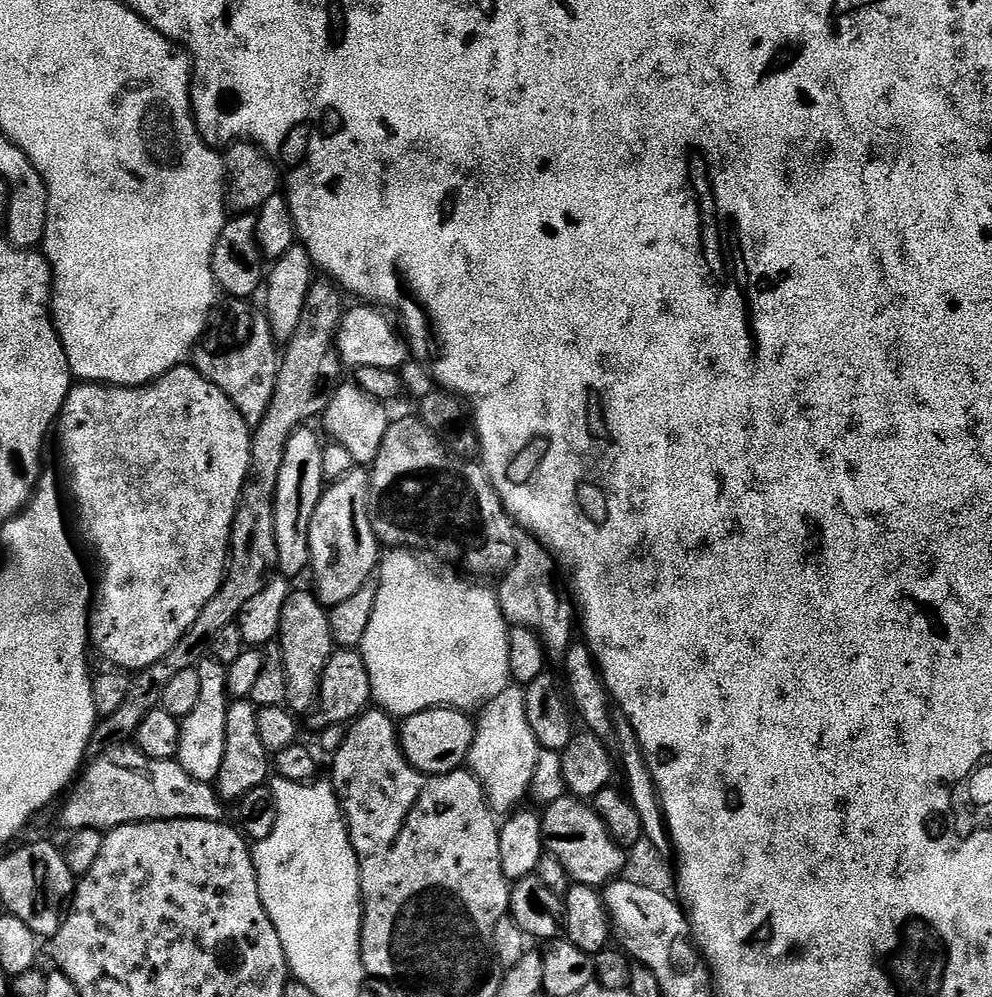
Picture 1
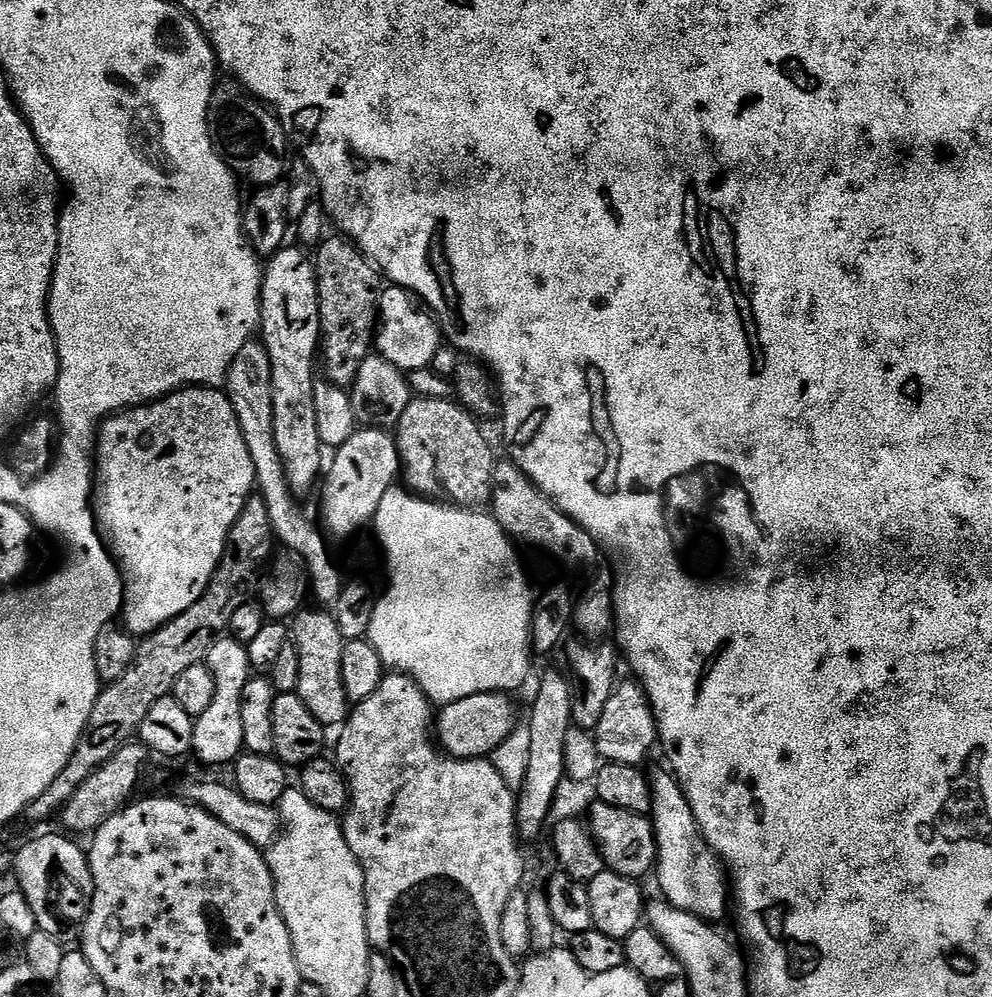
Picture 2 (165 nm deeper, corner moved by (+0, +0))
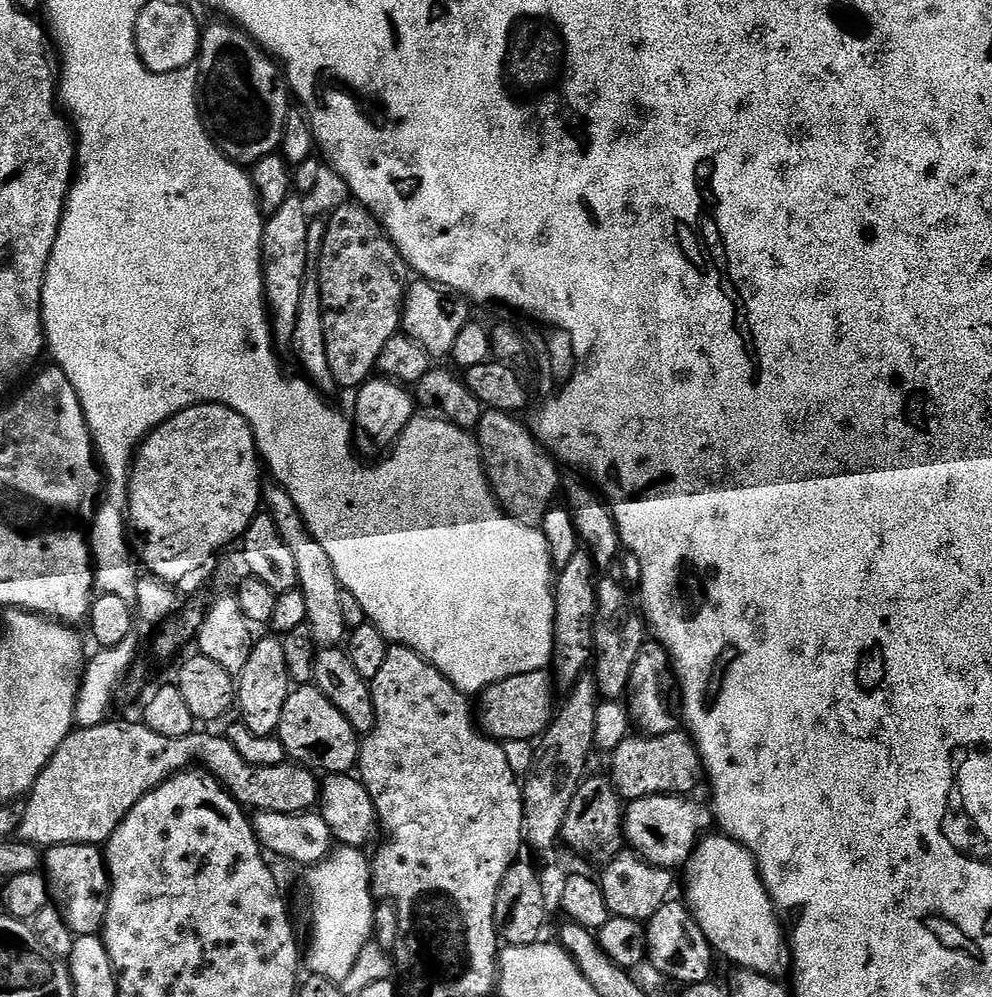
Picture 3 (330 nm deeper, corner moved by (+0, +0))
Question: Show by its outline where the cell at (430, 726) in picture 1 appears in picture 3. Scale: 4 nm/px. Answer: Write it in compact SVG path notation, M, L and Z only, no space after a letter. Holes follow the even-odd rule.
M547 671L518 674L502 682L492 684L479 693L478 724L485 736L497 741L529 740L535 741L543 736L554 715L554 680Z

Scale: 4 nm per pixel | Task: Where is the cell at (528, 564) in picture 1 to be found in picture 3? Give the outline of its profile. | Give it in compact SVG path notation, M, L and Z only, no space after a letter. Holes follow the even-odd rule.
M481 411L474 439L480 446L480 463L488 473L488 485L501 508L522 524L539 526L562 488L557 461L538 443L529 425L527 428L520 418L507 412Z

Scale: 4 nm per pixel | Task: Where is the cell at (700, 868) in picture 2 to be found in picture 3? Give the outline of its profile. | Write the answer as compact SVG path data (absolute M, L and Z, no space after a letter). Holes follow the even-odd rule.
M715 835L701 839L688 859L686 865L688 909L692 911L692 916L698 922L702 934L706 934L708 943L719 955L721 952L726 959L733 960L737 969L761 973L773 978L785 977L792 965L791 947L785 937L782 939L781 921L776 914L772 899L769 898L764 883L761 881L760 871L756 869L756 860L736 840L732 840L726 835Z

